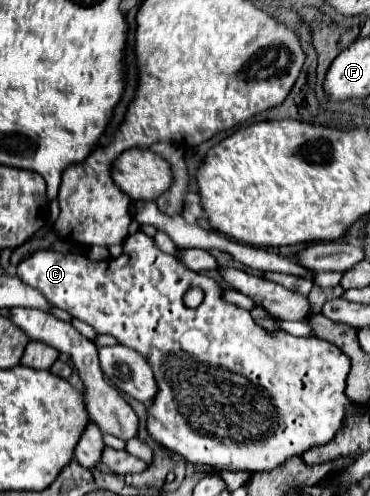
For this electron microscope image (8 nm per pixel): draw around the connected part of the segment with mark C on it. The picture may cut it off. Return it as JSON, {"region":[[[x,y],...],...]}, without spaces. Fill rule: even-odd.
{"region":[[[136,232],[136,234],[128,236],[126,242],[122,244],[122,254],[118,258],[108,258],[102,262],[94,262],[84,254],[62,254],[62,252],[54,252],[54,250],[36,252],[34,256],[30,256],[18,264],[18,278],[22,278],[22,282],[40,290],[56,308],[66,310],[74,318],[90,324],[98,334],[112,334],[114,338],[118,338],[120,344],[134,348],[150,362],[160,390],[158,390],[152,406],[148,408],[148,432],[152,434],[152,438],[156,442],[160,442],[168,450],[180,454],[182,458],[186,458],[192,464],[204,464],[204,466],[210,466],[212,470],[228,470],[228,472],[248,472],[248,474],[270,472],[270,470],[278,468],[282,462],[286,462],[288,458],[302,456],[306,450],[310,450],[314,446],[324,446],[326,442],[330,442],[344,428],[342,426],[344,418],[352,412],[354,402],[344,392],[346,376],[350,372],[350,358],[346,354],[342,354],[340,348],[336,348],[334,344],[330,344],[326,340],[318,340],[318,338],[296,338],[288,332],[282,332],[282,334],[276,332],[272,336],[272,334],[264,332],[258,324],[254,324],[248,310],[242,310],[222,298],[222,286],[214,278],[210,278],[206,274],[198,274],[198,272],[186,268],[176,256],[170,256],[170,254],[158,250],[154,238],[146,236],[144,232]],[[192,286],[202,288],[206,294],[204,302],[196,310],[186,308],[182,302],[184,292]]]}

